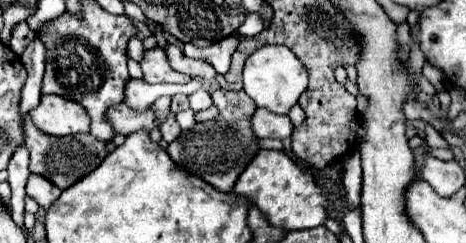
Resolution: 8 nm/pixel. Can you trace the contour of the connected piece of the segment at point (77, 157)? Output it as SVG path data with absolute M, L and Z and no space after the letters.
M25 119L25 145L31 153L31 165L29 171L47 177L49 181L53 181L59 189L67 189L69 185L73 185L75 181L79 181L81 177L85 177L87 173L91 173L107 155L105 151L105 143L97 141L95 137L91 137L89 133L79 133L75 137L49 137L43 135L41 131L37 131L31 123L31 119Z

